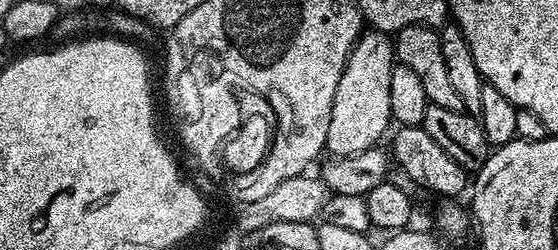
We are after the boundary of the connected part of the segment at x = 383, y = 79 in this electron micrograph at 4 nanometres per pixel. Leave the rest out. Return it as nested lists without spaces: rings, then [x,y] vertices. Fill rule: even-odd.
[[[364,31],[351,47],[341,82],[337,82],[337,94],[333,94],[333,114],[329,118],[326,146],[331,156],[361,154],[376,147],[379,139],[388,135],[393,124],[389,106],[389,78],[393,78],[396,63],[395,46],[386,32]]]

